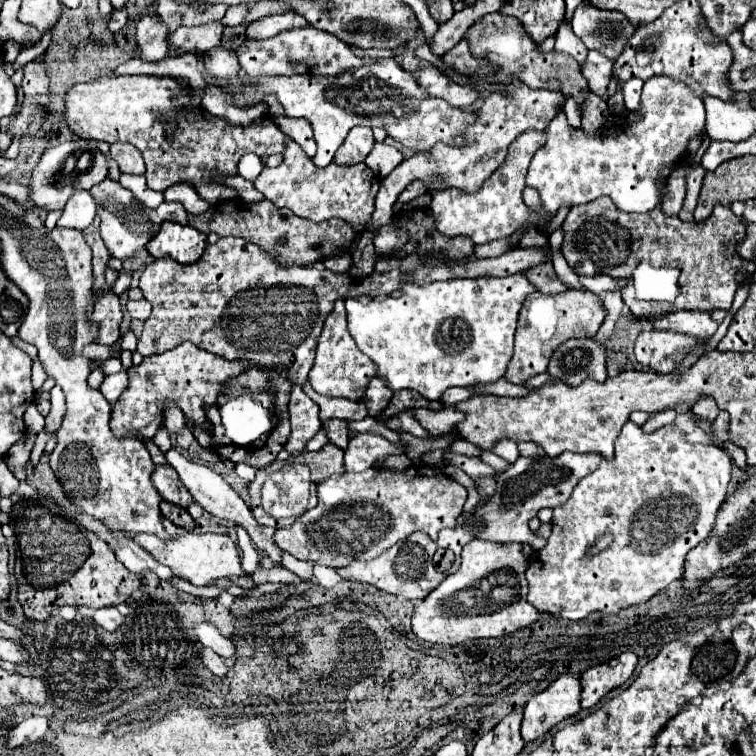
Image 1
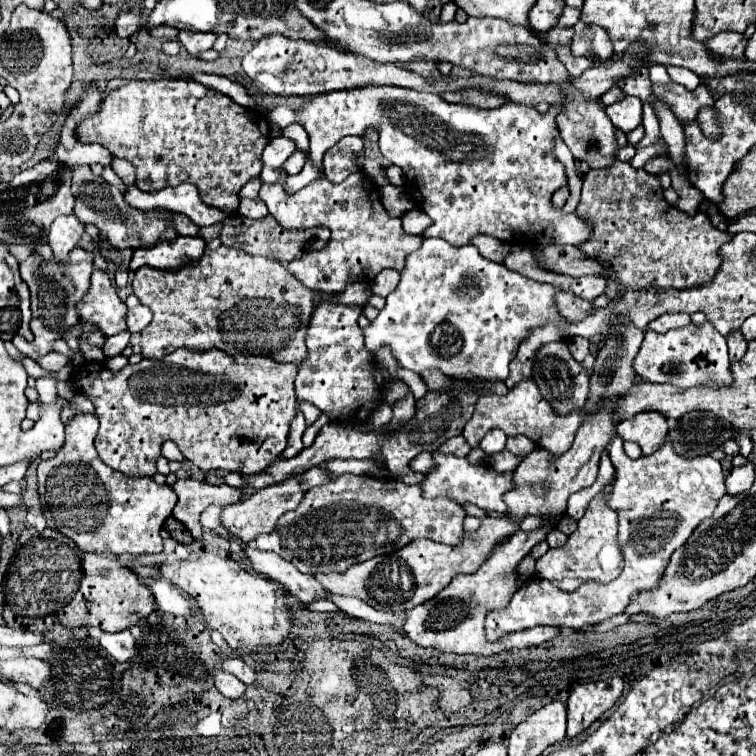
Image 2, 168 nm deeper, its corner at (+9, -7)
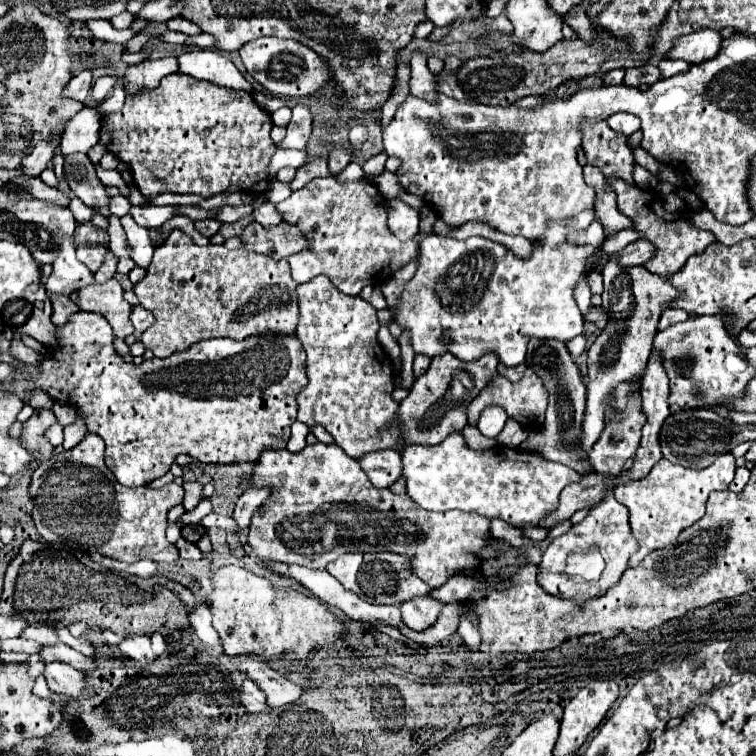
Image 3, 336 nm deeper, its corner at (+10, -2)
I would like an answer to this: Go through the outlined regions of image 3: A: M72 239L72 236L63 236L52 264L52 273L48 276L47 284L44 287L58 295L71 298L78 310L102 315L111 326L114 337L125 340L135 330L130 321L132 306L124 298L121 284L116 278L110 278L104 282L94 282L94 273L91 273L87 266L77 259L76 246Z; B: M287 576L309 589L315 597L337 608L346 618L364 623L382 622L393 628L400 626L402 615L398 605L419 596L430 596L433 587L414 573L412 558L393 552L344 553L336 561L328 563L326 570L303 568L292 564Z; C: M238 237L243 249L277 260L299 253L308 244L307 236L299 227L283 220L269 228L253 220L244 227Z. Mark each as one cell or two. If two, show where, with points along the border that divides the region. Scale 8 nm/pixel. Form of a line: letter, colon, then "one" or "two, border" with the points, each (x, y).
A: two, border (94, 282), (77, 288), (68, 296)
B: two, border (326, 570), (348, 591), (353, 592), (367, 602), (397, 606)
C: one

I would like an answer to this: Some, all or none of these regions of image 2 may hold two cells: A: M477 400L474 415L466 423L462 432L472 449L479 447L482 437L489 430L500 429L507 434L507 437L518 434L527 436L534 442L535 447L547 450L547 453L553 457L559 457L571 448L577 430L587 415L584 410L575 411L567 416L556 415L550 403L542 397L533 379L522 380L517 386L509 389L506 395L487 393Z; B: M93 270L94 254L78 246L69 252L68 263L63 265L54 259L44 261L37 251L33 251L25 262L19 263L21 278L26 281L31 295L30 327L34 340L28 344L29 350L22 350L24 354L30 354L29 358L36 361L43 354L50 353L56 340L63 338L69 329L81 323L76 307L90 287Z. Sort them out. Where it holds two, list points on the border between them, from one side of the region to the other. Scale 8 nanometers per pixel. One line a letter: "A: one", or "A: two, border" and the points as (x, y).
A: one
B: one

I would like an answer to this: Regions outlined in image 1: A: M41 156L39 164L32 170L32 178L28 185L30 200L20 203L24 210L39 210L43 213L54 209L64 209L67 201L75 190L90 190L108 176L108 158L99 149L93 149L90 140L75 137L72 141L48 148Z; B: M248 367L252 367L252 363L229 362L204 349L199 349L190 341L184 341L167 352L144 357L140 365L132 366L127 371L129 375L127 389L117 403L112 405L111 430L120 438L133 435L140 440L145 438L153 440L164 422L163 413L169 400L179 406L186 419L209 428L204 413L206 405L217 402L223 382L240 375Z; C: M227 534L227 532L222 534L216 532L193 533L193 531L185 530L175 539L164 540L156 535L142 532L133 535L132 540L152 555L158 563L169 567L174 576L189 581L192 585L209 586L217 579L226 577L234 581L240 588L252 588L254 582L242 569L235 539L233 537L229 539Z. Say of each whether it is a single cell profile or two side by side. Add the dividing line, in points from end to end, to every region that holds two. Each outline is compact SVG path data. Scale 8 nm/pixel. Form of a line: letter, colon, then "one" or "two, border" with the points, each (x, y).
A: one
B: one
C: one

